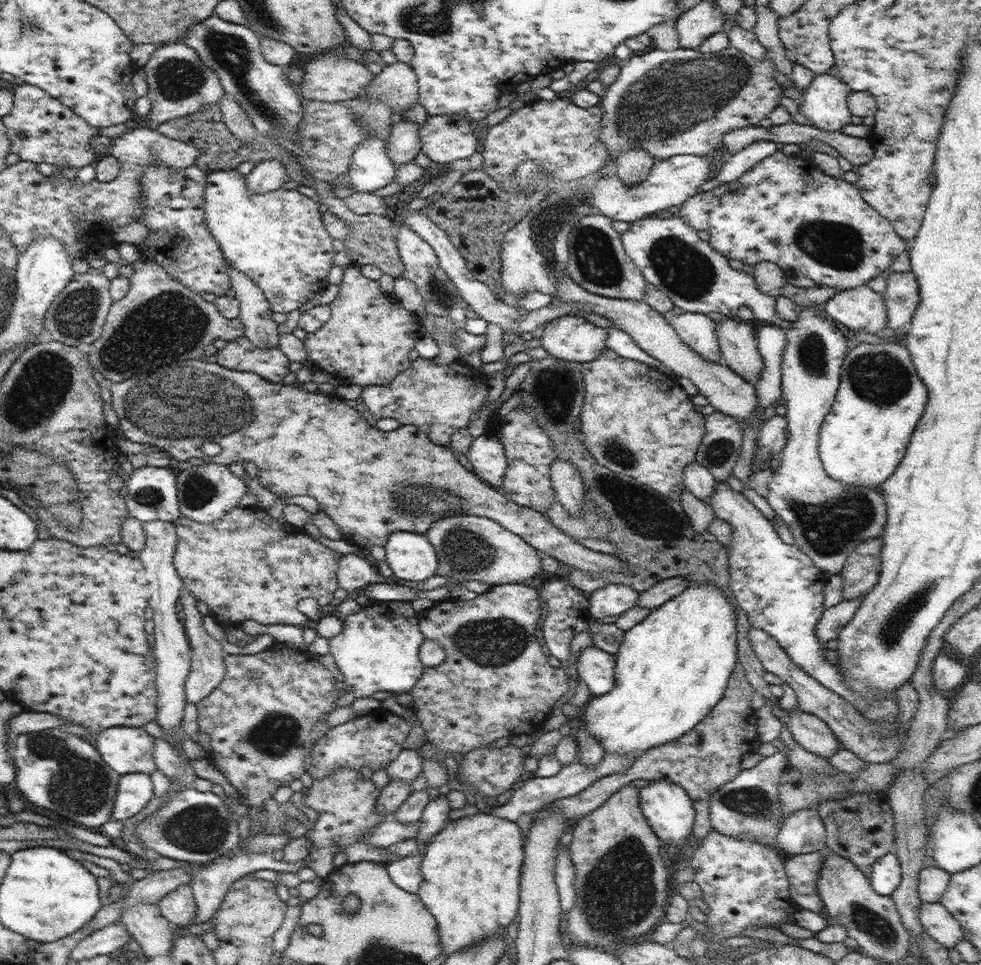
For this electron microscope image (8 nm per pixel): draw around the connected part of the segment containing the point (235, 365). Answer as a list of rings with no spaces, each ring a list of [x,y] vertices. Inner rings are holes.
[[[243,336],[218,350],[217,363],[229,369],[252,371],[273,383],[282,383],[290,372],[288,358],[279,347],[260,349]]]

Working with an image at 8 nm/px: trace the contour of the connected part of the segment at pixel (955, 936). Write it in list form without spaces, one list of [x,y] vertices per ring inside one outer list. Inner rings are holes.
[[[921,902],[919,919],[924,930],[947,949],[963,940],[961,924],[939,902]]]

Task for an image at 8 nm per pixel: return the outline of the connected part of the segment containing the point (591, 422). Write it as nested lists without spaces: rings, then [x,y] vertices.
[[[606,348],[592,362],[581,363],[580,370],[586,392],[579,416],[581,423],[578,434],[593,459],[615,473],[630,475],[679,501],[685,489],[684,469],[691,462],[697,462],[698,447],[706,436],[706,416],[696,410],[692,398],[682,389],[677,378],[640,361],[620,358],[610,348]]]

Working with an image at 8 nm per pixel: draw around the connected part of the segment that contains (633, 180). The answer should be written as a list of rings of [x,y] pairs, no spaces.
[[[644,149],[622,151],[617,157],[614,171],[625,186],[633,186],[646,180],[655,161]]]

